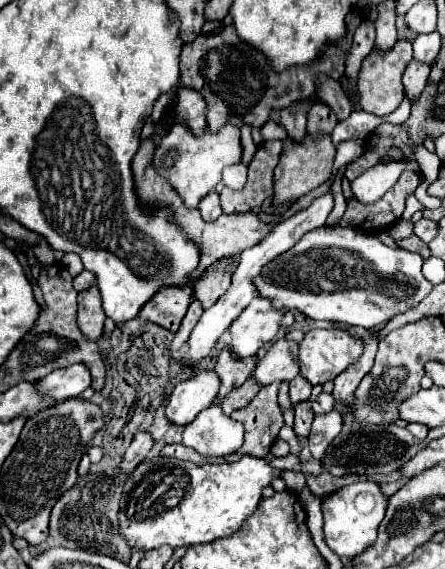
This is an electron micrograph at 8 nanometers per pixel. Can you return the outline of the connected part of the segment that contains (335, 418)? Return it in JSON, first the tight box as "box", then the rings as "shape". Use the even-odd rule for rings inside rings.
{"box":[309,408,343,460],"shape":[[[337,408],[327,412],[327,414],[317,414],[315,416],[313,428],[309,432],[309,448],[311,448],[313,458],[323,460],[329,444],[341,432],[341,426],[343,426],[343,416]]]}

